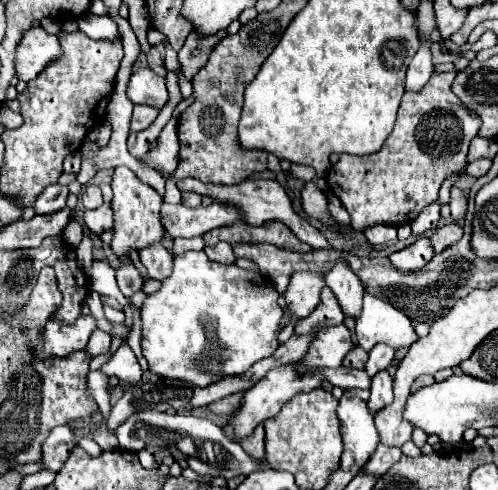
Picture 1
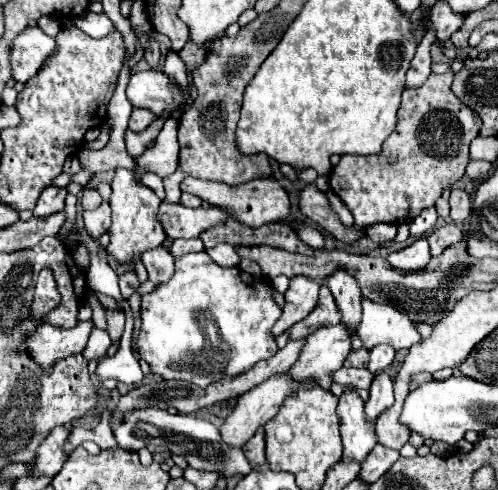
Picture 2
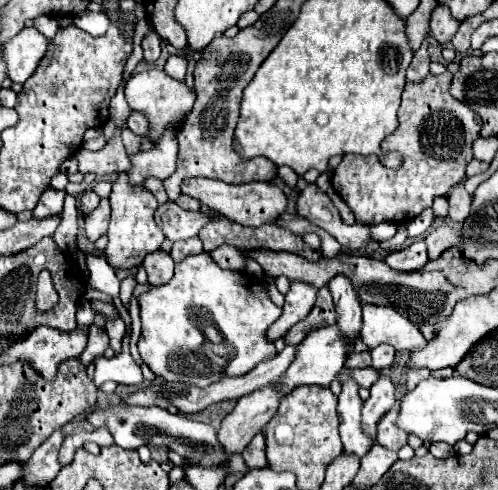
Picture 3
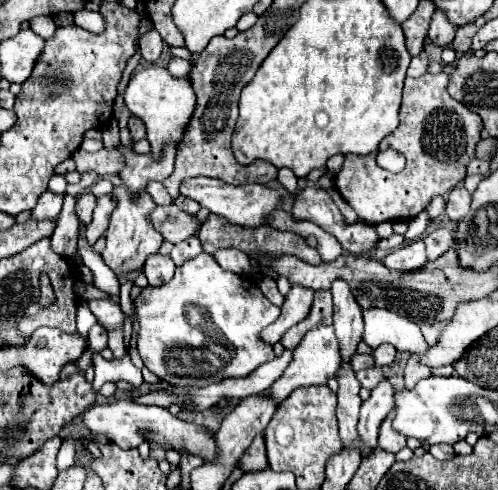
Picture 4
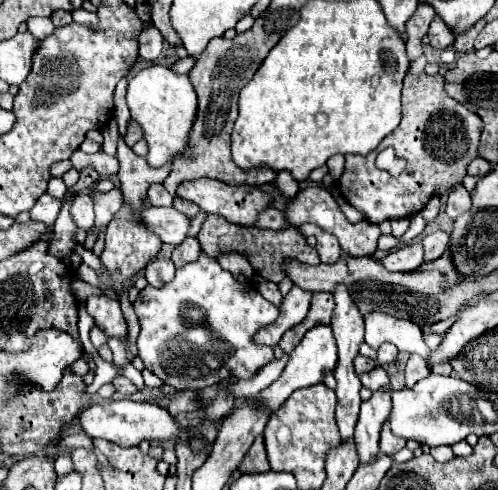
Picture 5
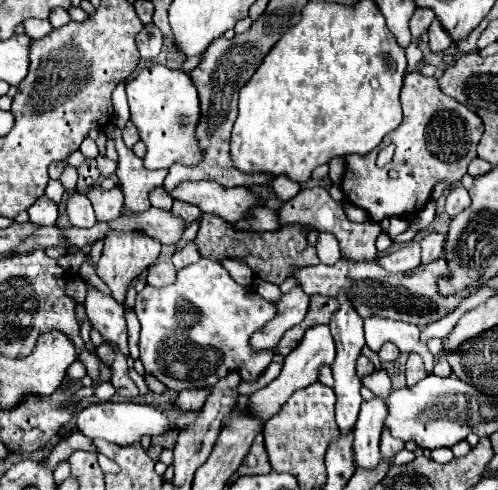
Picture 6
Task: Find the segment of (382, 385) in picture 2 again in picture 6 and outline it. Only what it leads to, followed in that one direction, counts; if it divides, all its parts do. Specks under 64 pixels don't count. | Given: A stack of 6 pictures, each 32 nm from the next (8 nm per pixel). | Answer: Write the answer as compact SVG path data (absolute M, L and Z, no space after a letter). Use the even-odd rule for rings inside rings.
M372 398L368 402L362 402L360 416L354 426L354 464L358 468L376 468L380 464L380 432L386 418L386 402L384 398Z

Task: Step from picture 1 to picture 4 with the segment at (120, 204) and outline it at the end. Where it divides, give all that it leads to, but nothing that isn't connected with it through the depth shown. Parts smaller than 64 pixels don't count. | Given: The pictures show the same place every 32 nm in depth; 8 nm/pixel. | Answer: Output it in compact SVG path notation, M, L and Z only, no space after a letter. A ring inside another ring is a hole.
M120 184L114 188L114 194L118 200L118 208L112 214L110 226L106 230L106 248L102 252L102 260L114 272L114 276L120 280L124 274L138 272L144 268L144 262L148 260L148 256L152 256L160 250L162 236L152 228L150 218L148 218L148 212L156 206L148 192L140 194L138 198L130 198L126 188Z

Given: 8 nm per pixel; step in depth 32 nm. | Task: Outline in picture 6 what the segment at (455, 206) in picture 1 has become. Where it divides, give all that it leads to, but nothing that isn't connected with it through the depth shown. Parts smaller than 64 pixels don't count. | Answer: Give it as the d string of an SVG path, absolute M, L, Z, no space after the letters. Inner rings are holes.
M454 184L446 196L446 212L450 218L456 216L456 212L462 212L464 208L468 208L470 204L470 196L468 196L468 190L462 186L462 184Z

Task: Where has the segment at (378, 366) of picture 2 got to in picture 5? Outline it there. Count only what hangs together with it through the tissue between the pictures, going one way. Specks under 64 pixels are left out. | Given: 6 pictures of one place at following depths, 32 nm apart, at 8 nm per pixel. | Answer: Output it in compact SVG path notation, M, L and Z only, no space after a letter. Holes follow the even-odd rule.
M382 344L380 350L378 350L378 364L388 364L388 362L394 362L398 356L398 348L394 344Z

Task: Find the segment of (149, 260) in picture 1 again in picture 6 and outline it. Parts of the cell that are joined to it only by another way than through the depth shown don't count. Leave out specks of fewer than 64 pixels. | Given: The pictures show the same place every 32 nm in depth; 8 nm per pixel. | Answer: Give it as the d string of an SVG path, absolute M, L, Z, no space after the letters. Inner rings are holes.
M158 262L152 268L148 268L146 282L154 288L164 288L168 284L176 282L176 268L172 262Z

